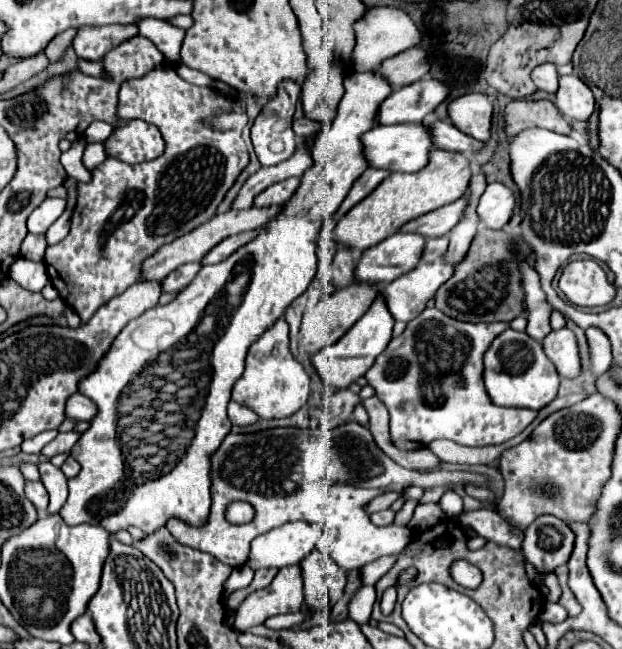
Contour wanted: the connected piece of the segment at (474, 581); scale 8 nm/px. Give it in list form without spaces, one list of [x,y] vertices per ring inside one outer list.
[[[455,560],[449,566],[449,572],[451,572],[451,578],[459,586],[463,586],[463,588],[477,588],[481,584],[481,572],[479,572],[479,568],[475,568],[473,564],[469,564],[467,560]]]

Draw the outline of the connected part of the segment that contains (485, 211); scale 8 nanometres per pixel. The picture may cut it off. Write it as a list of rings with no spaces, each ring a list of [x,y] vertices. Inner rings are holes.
[[[493,182],[485,188],[477,206],[477,214],[487,228],[501,230],[509,222],[513,208],[515,208],[515,194],[507,186]]]

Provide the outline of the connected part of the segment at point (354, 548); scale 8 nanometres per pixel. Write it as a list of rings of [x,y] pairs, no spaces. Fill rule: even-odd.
[[[349,420],[349,422],[333,428],[333,460],[329,464],[329,474],[327,474],[325,480],[323,480],[323,476],[313,476],[311,472],[305,472],[301,468],[301,462],[297,462],[299,452],[279,452],[279,458],[275,458],[273,450],[275,450],[273,428],[251,432],[251,434],[233,434],[233,432],[229,432],[223,438],[223,444],[211,454],[211,512],[209,512],[207,524],[203,524],[201,528],[195,528],[195,526],[183,524],[181,520],[171,518],[167,522],[167,528],[173,532],[173,536],[177,536],[179,542],[185,542],[191,548],[203,550],[203,552],[215,556],[219,562],[229,564],[229,566],[235,568],[235,566],[243,566],[247,562],[249,544],[259,534],[265,534],[265,532],[269,532],[277,526],[283,526],[285,522],[297,522],[297,520],[303,520],[303,522],[309,522],[309,524],[317,522],[323,528],[317,550],[327,552],[327,556],[331,556],[331,560],[335,560],[343,570],[355,570],[355,568],[361,568],[365,564],[375,562],[381,556],[399,554],[407,546],[407,542],[411,542],[411,538],[413,538],[411,530],[406,526],[391,524],[379,527],[371,524],[367,512],[363,510],[363,506],[371,498],[375,498],[383,492],[389,492],[389,490],[391,492],[403,492],[409,486],[427,488],[427,486],[437,486],[437,484],[465,484],[465,482],[481,486],[481,484],[487,482],[485,476],[469,474],[469,472],[445,472],[445,470],[417,472],[417,470],[407,470],[407,468],[399,466],[397,462],[393,462],[389,456],[385,456],[383,450],[375,444],[371,432],[355,420]],[[235,500],[243,500],[243,502],[249,502],[253,506],[255,516],[253,516],[251,522],[231,524],[225,518],[227,506]]]

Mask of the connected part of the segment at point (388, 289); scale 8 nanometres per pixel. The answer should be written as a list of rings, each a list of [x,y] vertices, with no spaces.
[[[441,258],[431,264],[419,264],[411,272],[387,284],[383,288],[383,294],[391,316],[403,322],[409,322],[419,316],[427,300],[431,300],[439,286],[453,276],[455,266],[457,264],[447,264],[447,260]]]

